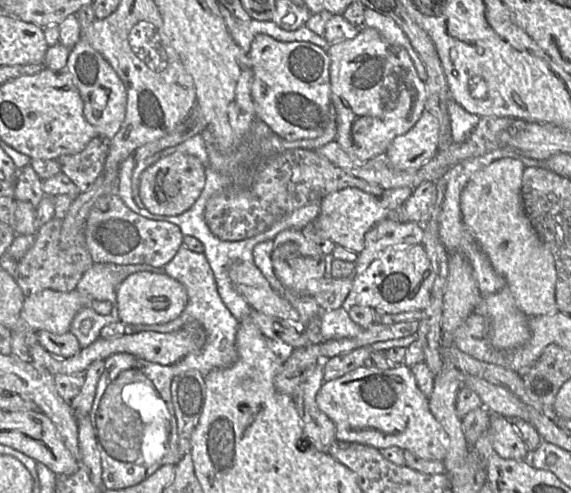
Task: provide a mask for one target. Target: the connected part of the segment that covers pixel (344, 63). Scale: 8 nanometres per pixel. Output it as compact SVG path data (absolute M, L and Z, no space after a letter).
M365 26L353 39L331 43L326 53L329 57L331 102L336 108L336 141L355 160L369 160L386 153L395 137L407 133L416 124L426 106L426 85L418 77L408 53L387 42L375 29Z

